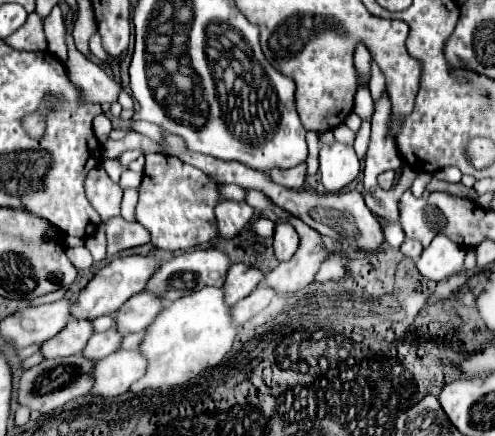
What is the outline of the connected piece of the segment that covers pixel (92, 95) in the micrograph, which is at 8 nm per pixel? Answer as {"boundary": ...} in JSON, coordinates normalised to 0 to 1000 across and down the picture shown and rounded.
{"boundary":[[[135,80],[139,135],[131,144],[143,186],[164,204],[168,227],[180,236],[228,236],[248,209],[244,195],[220,177],[200,149],[180,140],[168,122],[160,122],[147,103],[143,80]]]}

